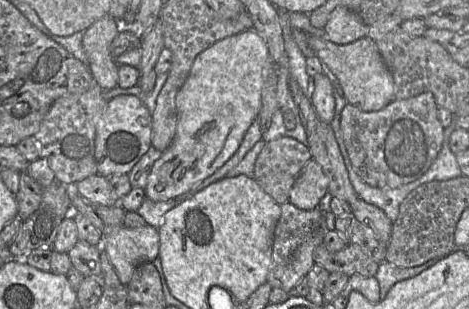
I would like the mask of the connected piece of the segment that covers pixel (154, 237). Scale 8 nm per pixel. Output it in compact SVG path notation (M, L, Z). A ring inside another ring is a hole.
M151 225L113 230L103 236L100 249L107 252L121 283L128 285L139 265L159 256L159 231Z

